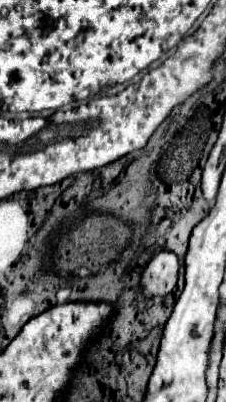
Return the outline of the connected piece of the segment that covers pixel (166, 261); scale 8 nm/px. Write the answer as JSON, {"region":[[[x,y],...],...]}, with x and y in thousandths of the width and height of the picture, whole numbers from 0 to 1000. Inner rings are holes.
{"region":[[[761,627],[690,632],[628,677],[628,721],[646,741],[743,736],[779,716],[788,642]]]}

